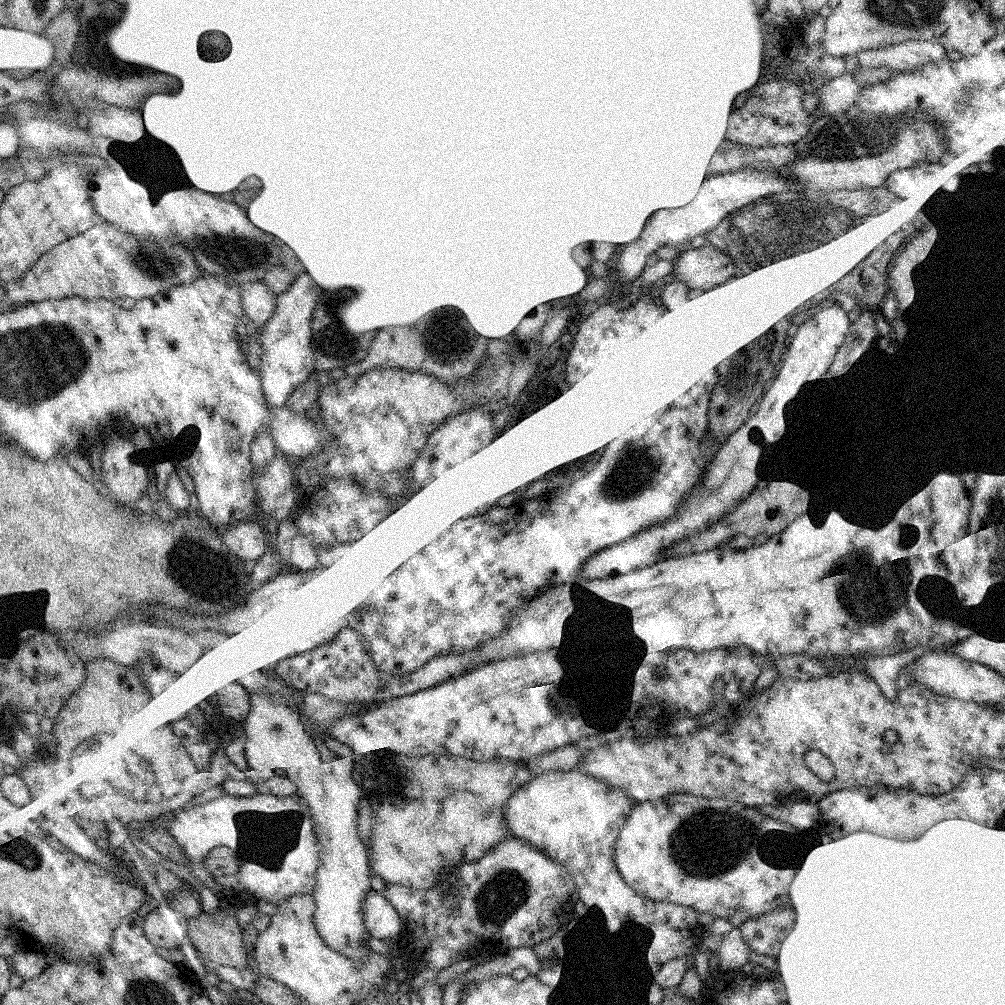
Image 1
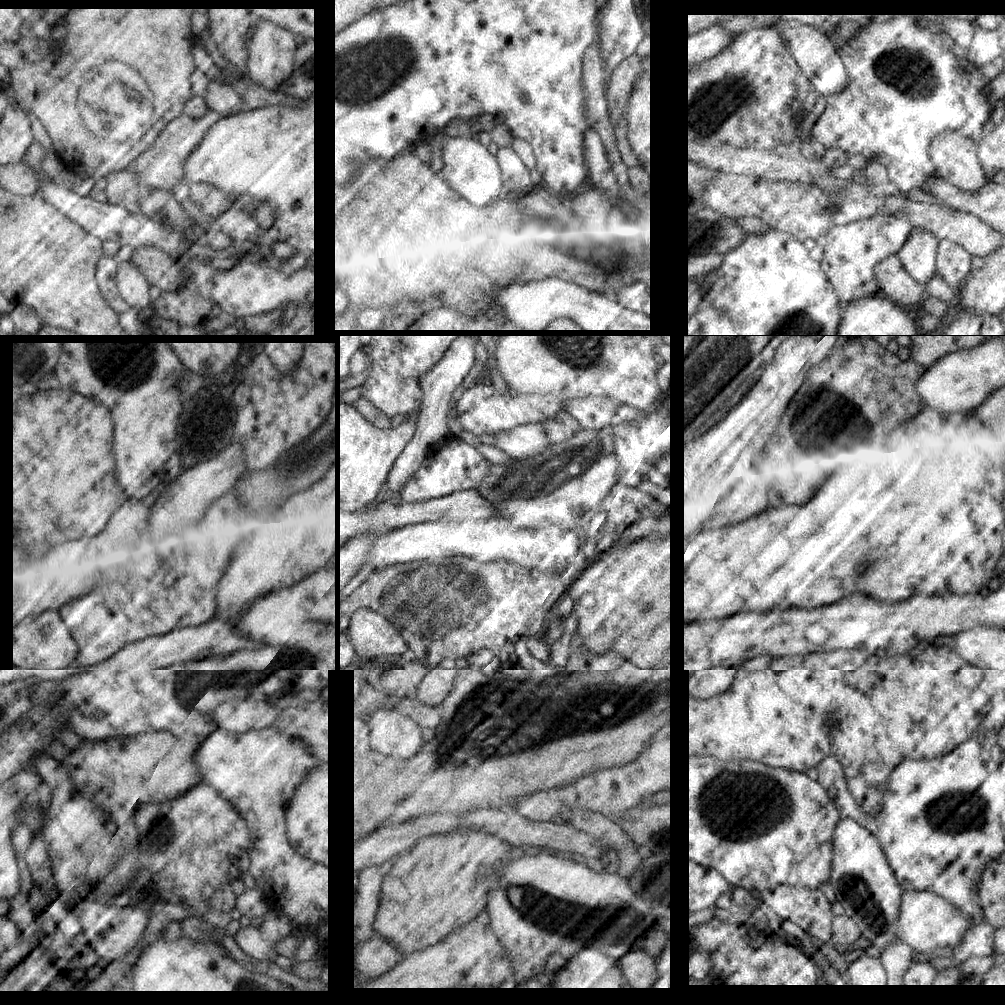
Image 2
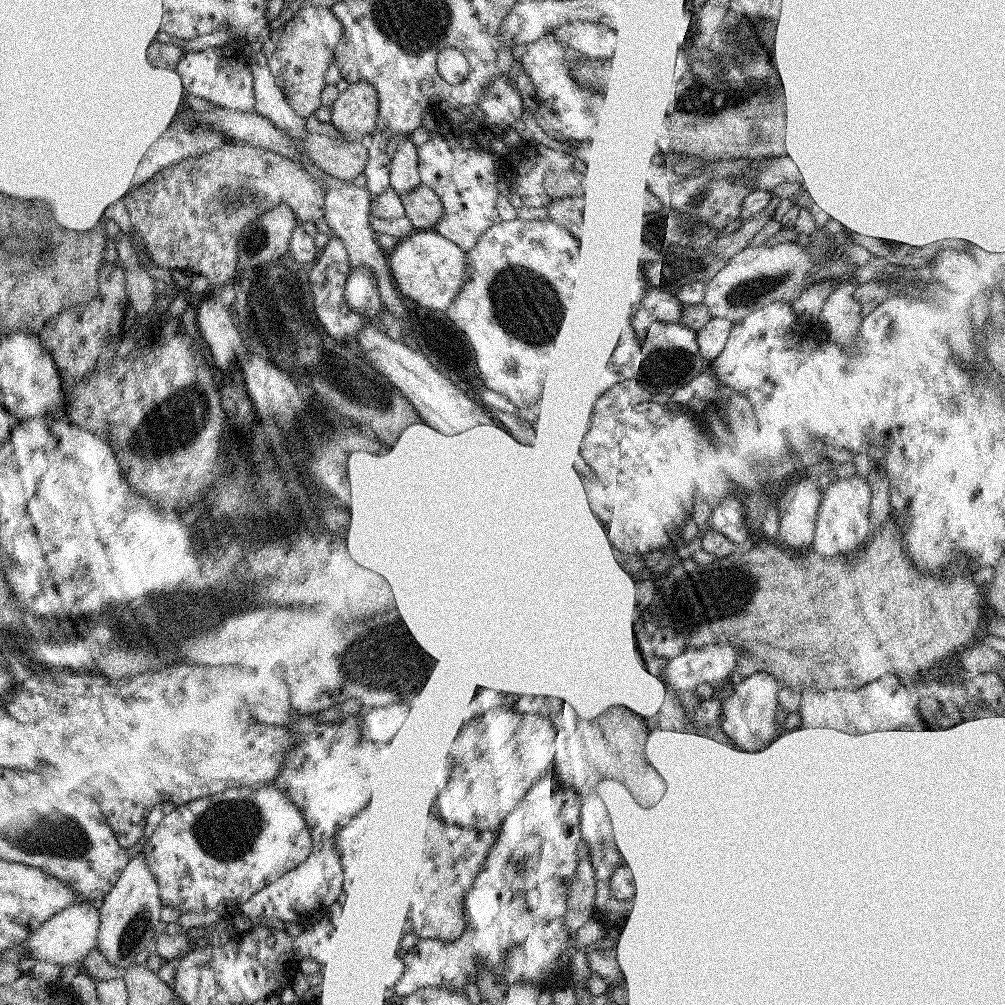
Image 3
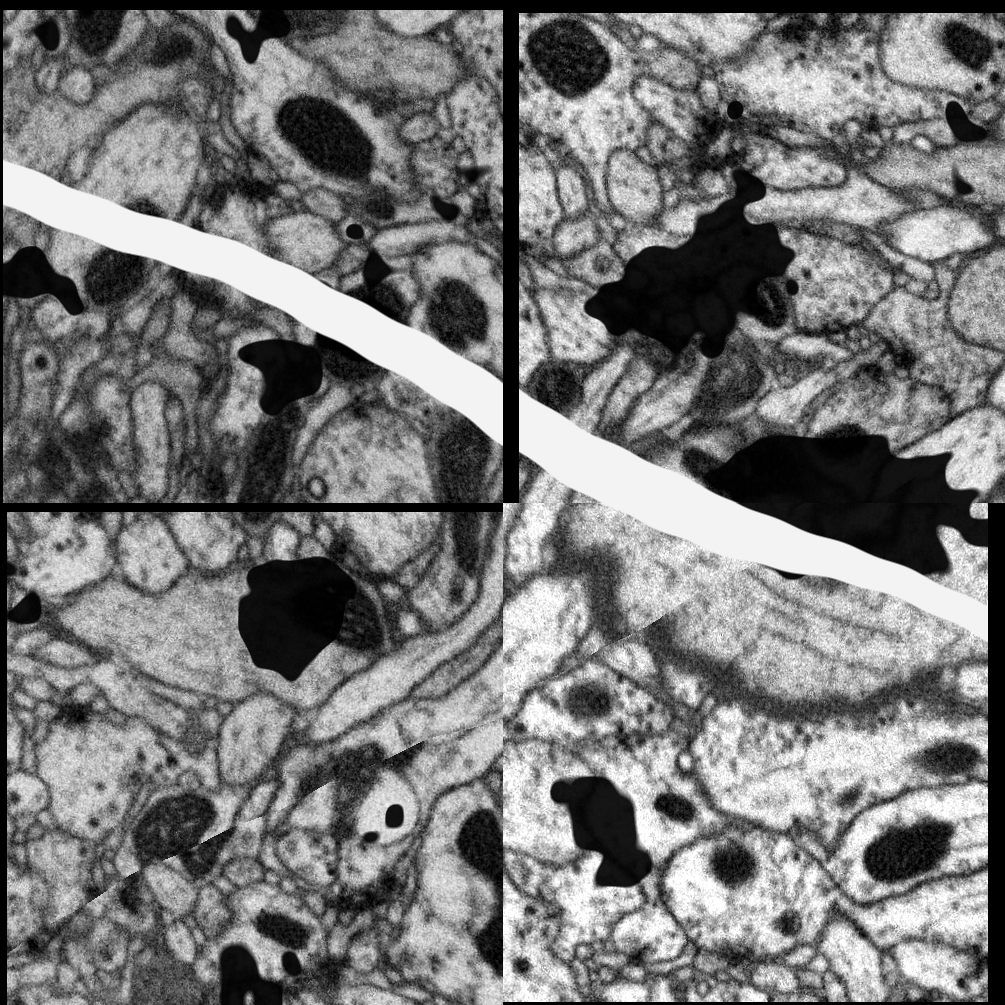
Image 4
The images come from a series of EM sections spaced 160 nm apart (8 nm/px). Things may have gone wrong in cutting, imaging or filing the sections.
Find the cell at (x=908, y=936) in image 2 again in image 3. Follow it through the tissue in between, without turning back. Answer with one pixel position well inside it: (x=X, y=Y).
(x=68, y=937)

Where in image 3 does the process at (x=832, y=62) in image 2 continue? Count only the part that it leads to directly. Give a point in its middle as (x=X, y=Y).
(x=615, y=11)

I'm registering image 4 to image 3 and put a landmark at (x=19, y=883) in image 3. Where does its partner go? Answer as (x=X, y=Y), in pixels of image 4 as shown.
(x=943, y=901)

